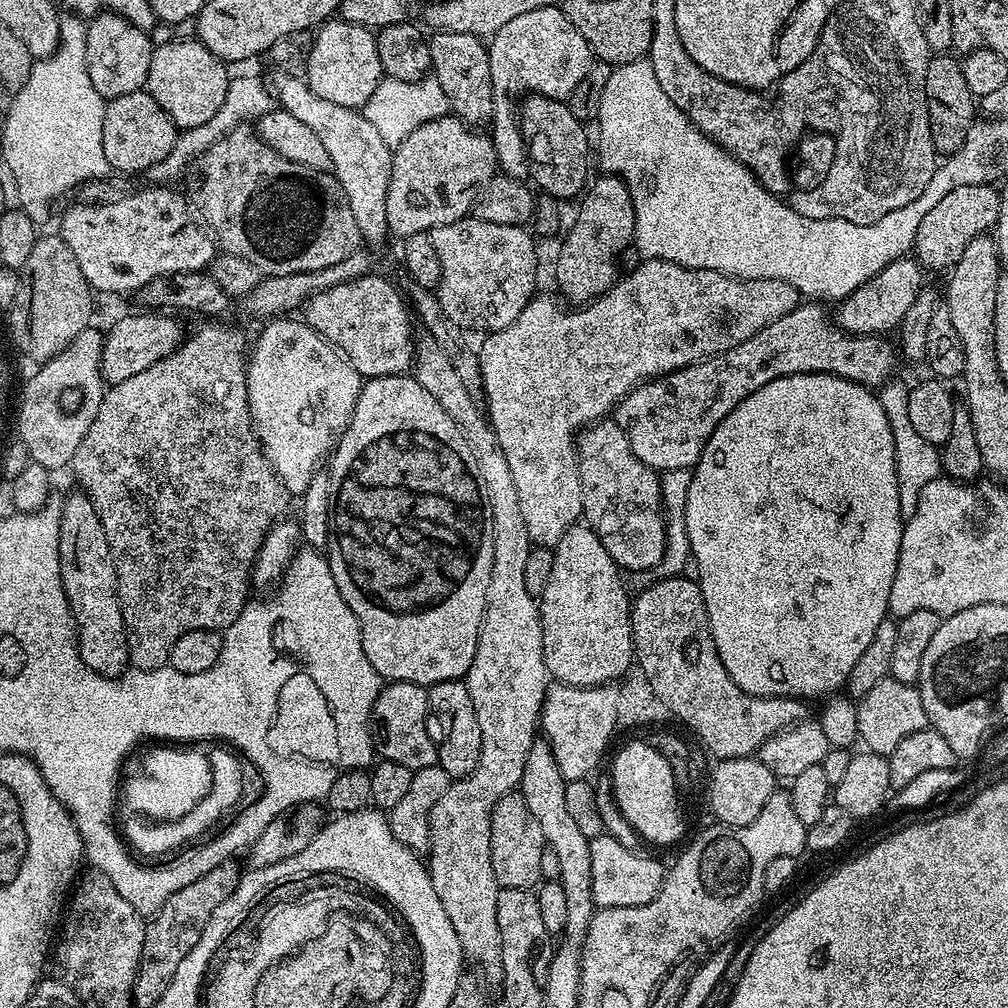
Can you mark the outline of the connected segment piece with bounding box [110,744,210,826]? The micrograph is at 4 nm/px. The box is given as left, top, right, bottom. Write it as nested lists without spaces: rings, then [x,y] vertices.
[[[158,744],[150,750],[150,762],[146,764],[146,770],[142,770],[140,778],[134,778],[128,786],[124,800],[110,802],[110,818],[120,826],[123,826],[132,812],[138,814],[162,814],[160,802],[170,802],[166,806],[166,816],[176,816],[184,810],[188,810],[210,786],[210,772],[202,756],[188,754],[179,746],[173,746],[164,752],[164,744]]]

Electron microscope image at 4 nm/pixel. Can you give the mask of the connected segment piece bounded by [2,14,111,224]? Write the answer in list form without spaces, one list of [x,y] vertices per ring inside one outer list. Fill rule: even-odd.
[[[64,14],[60,17],[58,47],[45,58],[33,61],[30,77],[22,90],[11,97],[2,130],[2,158],[14,180],[19,205],[25,214],[37,224],[49,216],[49,205],[76,186],[90,180],[98,180],[111,173],[103,153],[102,122],[105,120],[106,101],[94,89],[86,65],[87,23],[83,17]]]

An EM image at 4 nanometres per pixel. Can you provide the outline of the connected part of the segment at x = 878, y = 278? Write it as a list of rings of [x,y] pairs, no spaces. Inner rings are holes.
[[[911,255],[890,262],[890,266],[878,270],[874,278],[870,278],[862,286],[858,286],[858,290],[839,301],[837,308],[840,309],[835,309],[834,312],[836,323],[854,336],[884,336],[895,333],[906,315],[906,310],[913,305],[914,298],[925,287],[924,276],[925,269]]]

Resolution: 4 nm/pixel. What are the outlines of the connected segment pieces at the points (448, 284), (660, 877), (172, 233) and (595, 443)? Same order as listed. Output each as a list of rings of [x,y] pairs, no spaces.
[[[465,218],[433,228],[430,235],[434,250],[438,250],[438,262],[442,262],[442,278],[440,287],[435,289],[436,297],[442,302],[442,310],[446,310],[446,315],[453,322],[458,322],[458,326],[473,328],[481,334],[497,332],[510,326],[510,322],[514,322],[514,318],[518,318],[518,314],[522,314],[522,310],[532,301],[537,291],[537,241],[527,227]]]
[[[608,835],[590,839],[590,886],[597,908],[642,906],[650,902],[664,884],[665,865],[660,865],[652,856],[639,856],[634,849]]]
[[[143,187],[137,192],[128,192],[117,200],[108,200],[105,204],[76,204],[60,220],[58,235],[64,239],[66,246],[70,246],[70,250],[74,250],[74,258],[78,258],[78,266],[82,266],[86,282],[97,293],[136,294],[142,286],[146,286],[146,282],[159,276],[179,272],[203,272],[218,255],[215,239],[201,227],[189,201],[185,197],[184,201],[175,192],[175,187]]]
[[[604,418],[599,422],[583,429],[576,438],[576,461],[578,462],[578,482],[582,482],[582,502],[584,503],[583,519],[589,528],[594,530],[594,534],[600,536],[602,546],[606,546],[606,554],[610,554],[610,558],[615,562],[616,567],[628,572],[644,572],[647,568],[661,567],[664,558],[664,549],[668,547],[668,530],[666,527],[666,513],[664,510],[664,502],[660,499],[660,476],[655,468],[646,466],[646,462],[642,462],[642,458],[638,458],[630,450],[630,442],[626,438],[626,434],[617,426],[615,419]]]

